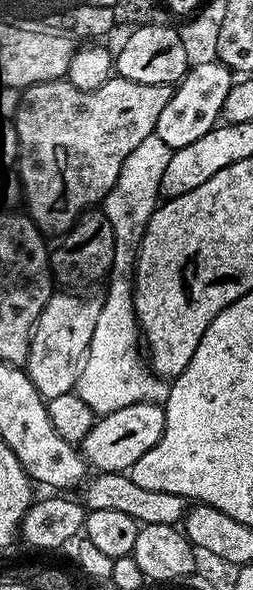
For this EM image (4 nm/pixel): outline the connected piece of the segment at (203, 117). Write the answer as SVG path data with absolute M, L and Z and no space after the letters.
M210 58L206 64L194 63L185 73L184 80L176 85L171 102L163 106L163 114L159 114L155 135L163 138L163 142L167 142L171 150L191 146L191 142L203 138L203 134L218 127L222 119L223 102L227 102L227 94L231 94L234 83L234 73L216 59Z

